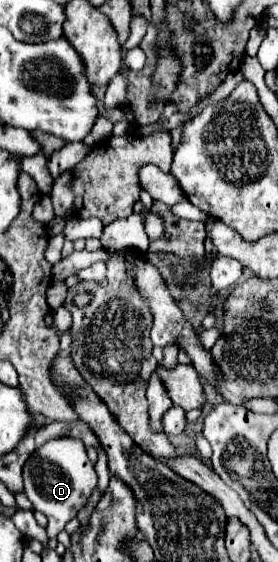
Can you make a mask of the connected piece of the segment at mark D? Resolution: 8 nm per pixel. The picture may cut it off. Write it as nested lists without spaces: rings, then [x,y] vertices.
[[[55,439],[37,449],[23,467],[23,483],[25,495],[33,503],[35,511],[45,513],[49,519],[47,535],[57,537],[57,533],[65,527],[65,523],[77,515],[77,511],[87,503],[91,491],[97,485],[97,475],[93,463],[87,459],[85,445],[77,439]]]

